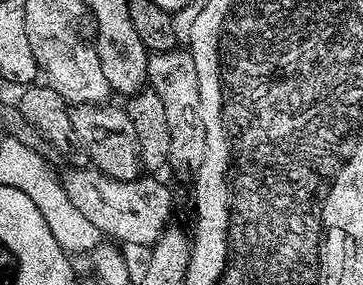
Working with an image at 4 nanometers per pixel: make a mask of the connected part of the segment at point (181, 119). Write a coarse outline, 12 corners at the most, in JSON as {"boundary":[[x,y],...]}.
{"boundary":[[190,51],[147,58],[147,84],[165,105],[172,165],[205,158],[201,86]]}

